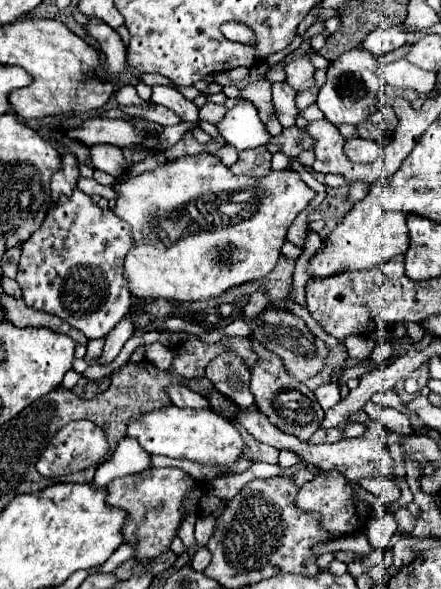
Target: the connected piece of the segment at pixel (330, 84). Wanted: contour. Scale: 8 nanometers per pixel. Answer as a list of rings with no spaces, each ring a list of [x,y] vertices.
[[[352,48],[340,54],[326,72],[326,84],[318,92],[318,108],[332,124],[360,124],[376,110],[376,96],[384,88],[380,76],[380,62],[364,48]]]

